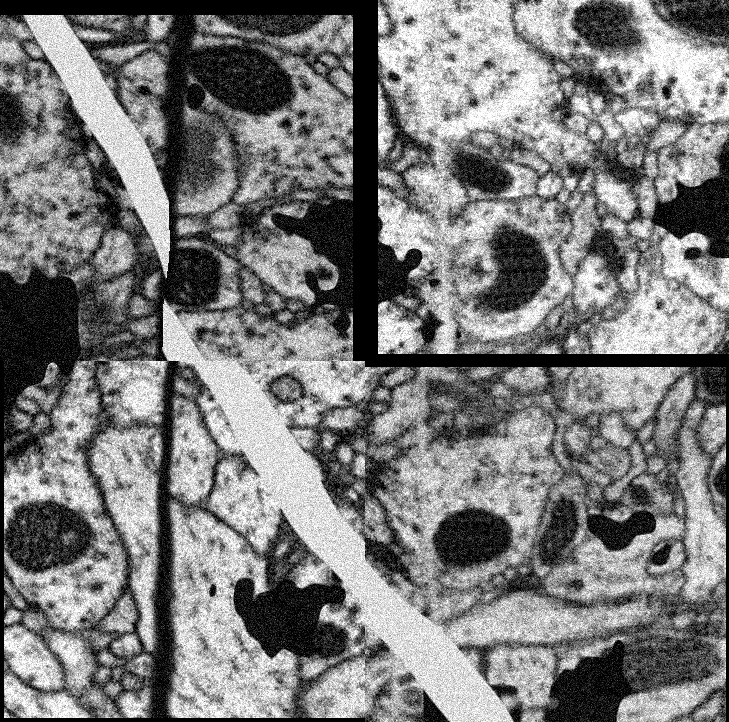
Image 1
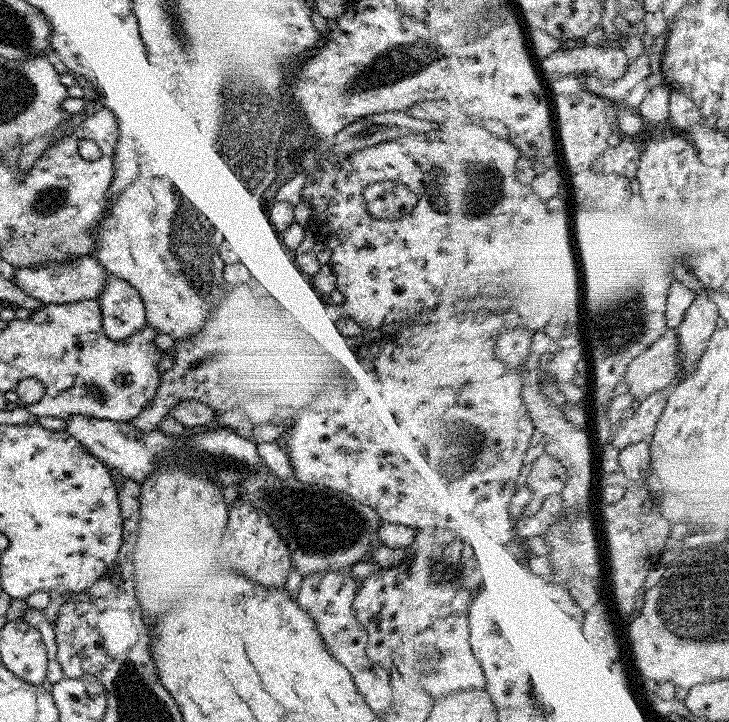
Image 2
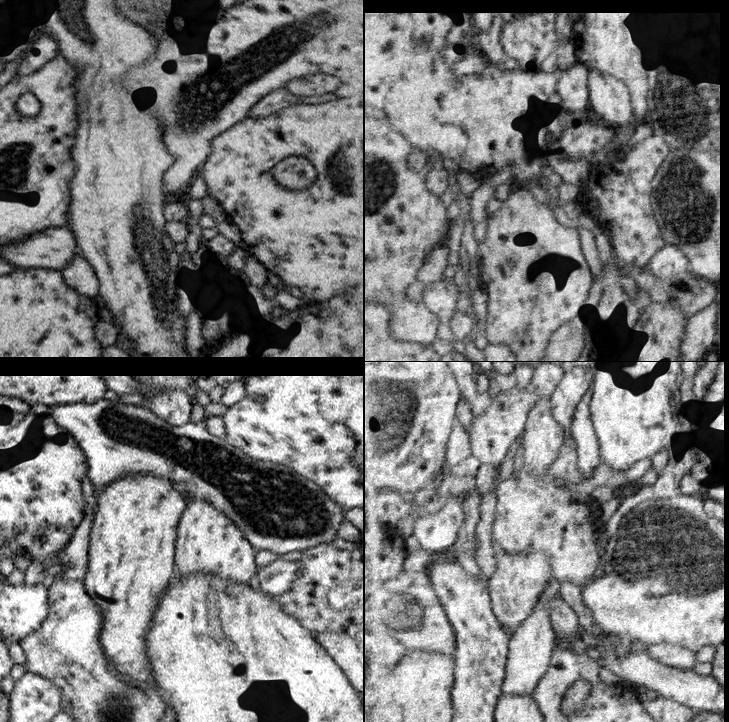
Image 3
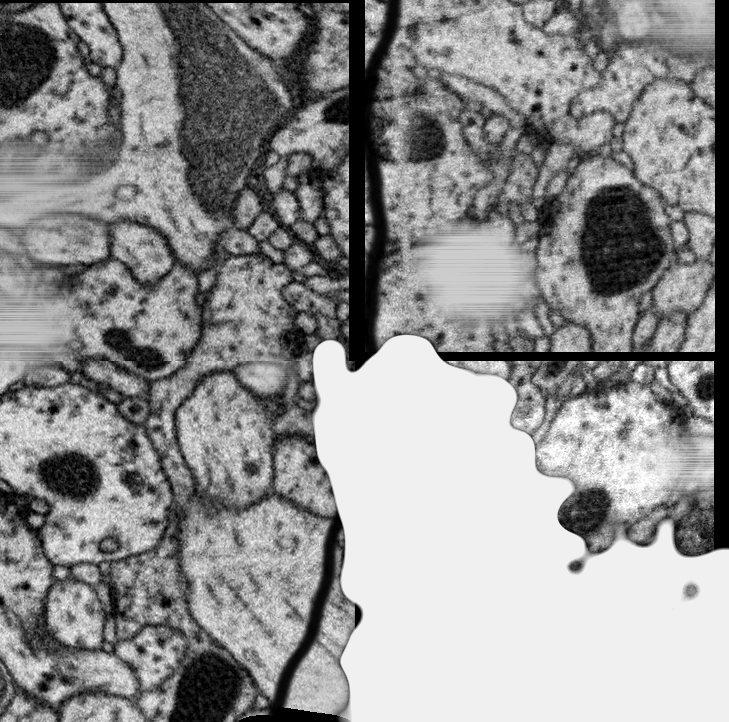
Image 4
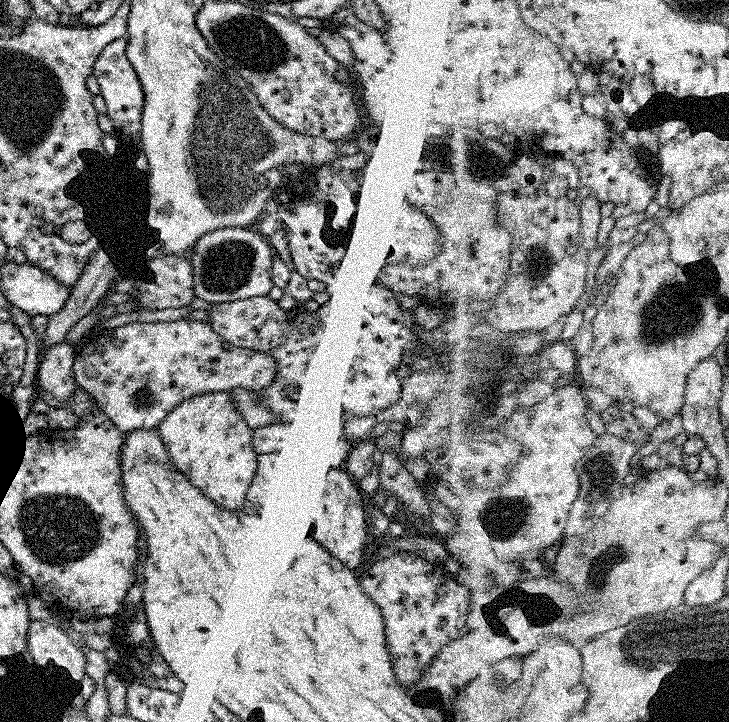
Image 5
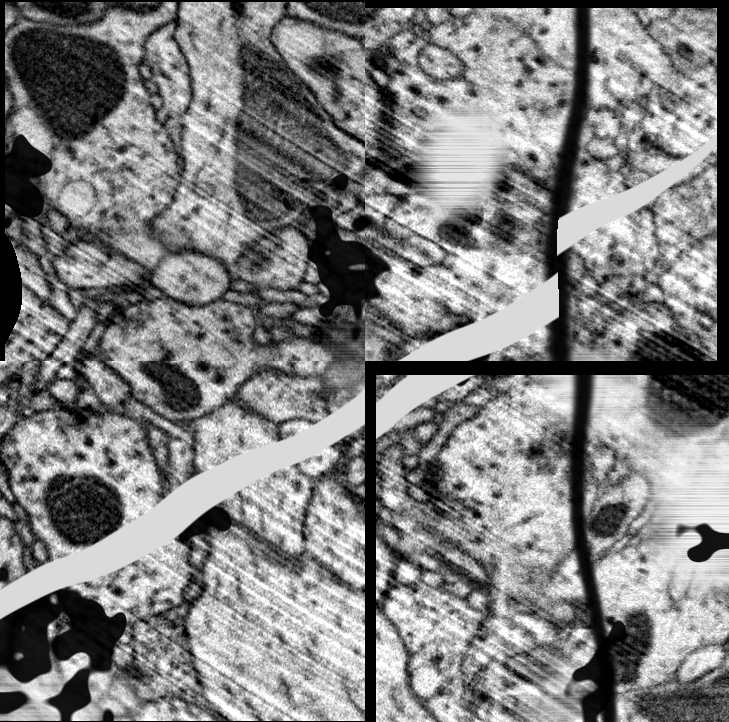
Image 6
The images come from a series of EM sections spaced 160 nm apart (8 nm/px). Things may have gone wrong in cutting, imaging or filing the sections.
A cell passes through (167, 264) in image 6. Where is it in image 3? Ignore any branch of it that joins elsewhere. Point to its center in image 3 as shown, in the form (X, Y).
(78, 275)

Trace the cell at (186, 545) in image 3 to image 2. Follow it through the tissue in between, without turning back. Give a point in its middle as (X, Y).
(248, 543)

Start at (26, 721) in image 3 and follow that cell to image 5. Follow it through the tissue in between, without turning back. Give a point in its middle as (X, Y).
(153, 707)

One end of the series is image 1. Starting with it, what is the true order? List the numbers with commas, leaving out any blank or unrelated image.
1, 5, 6, 4, 2, 3

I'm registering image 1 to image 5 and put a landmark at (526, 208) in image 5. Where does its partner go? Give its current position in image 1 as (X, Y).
(510, 214)

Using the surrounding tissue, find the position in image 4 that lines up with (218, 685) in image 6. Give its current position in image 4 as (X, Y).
(201, 606)

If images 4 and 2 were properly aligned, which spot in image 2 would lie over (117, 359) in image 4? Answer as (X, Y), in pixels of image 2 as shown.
(83, 399)

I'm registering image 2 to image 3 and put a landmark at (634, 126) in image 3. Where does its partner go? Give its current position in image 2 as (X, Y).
(713, 154)

